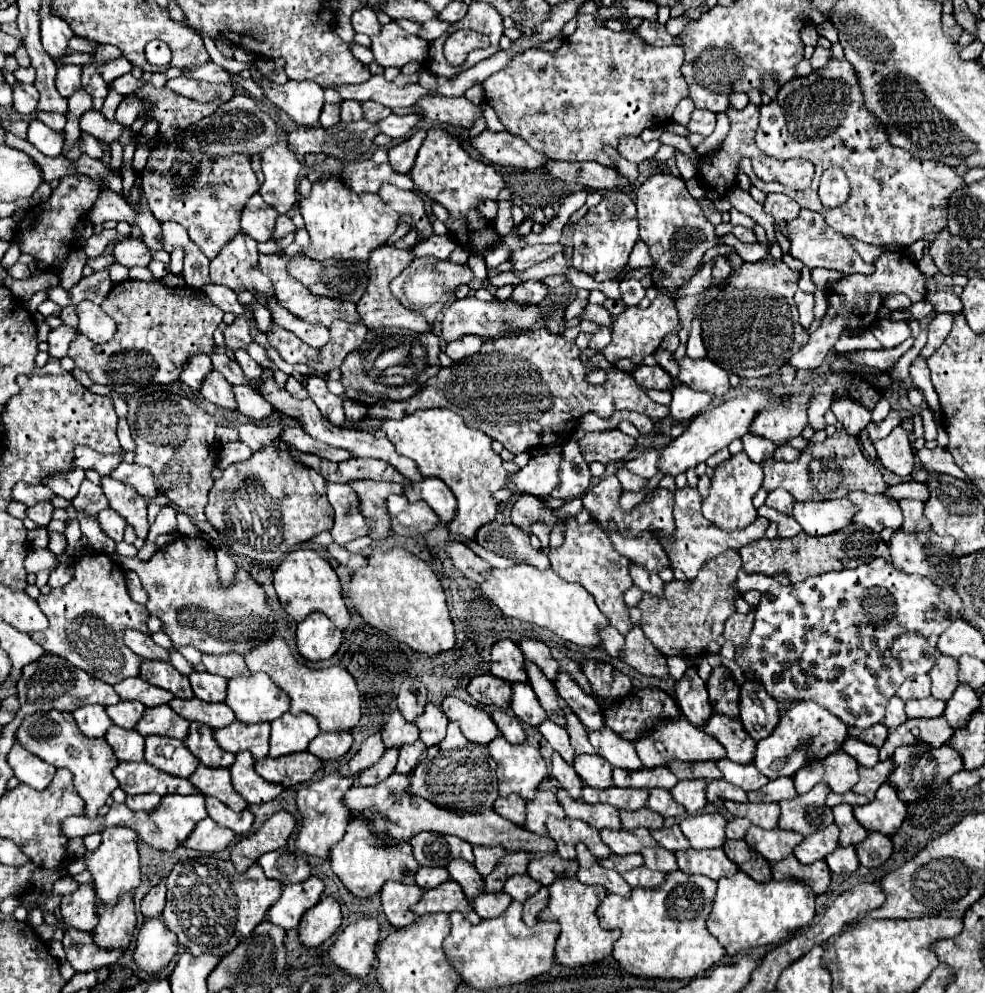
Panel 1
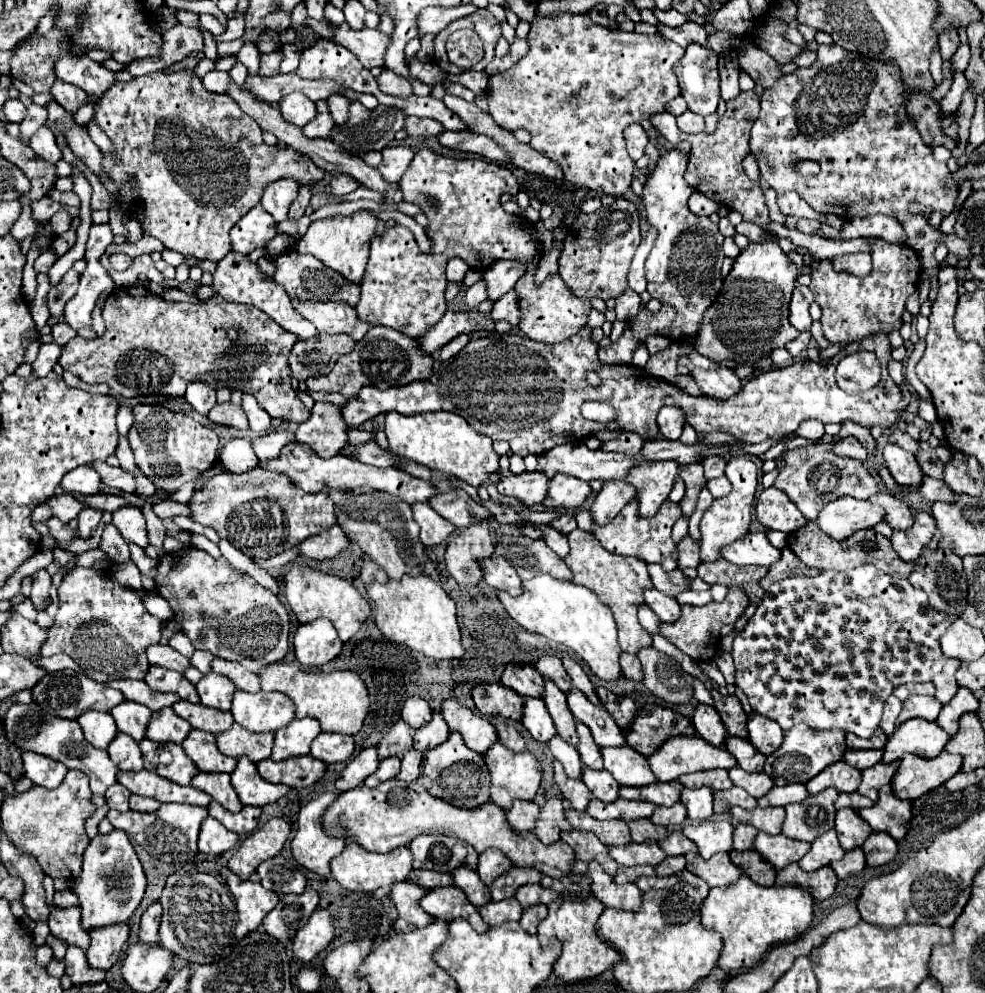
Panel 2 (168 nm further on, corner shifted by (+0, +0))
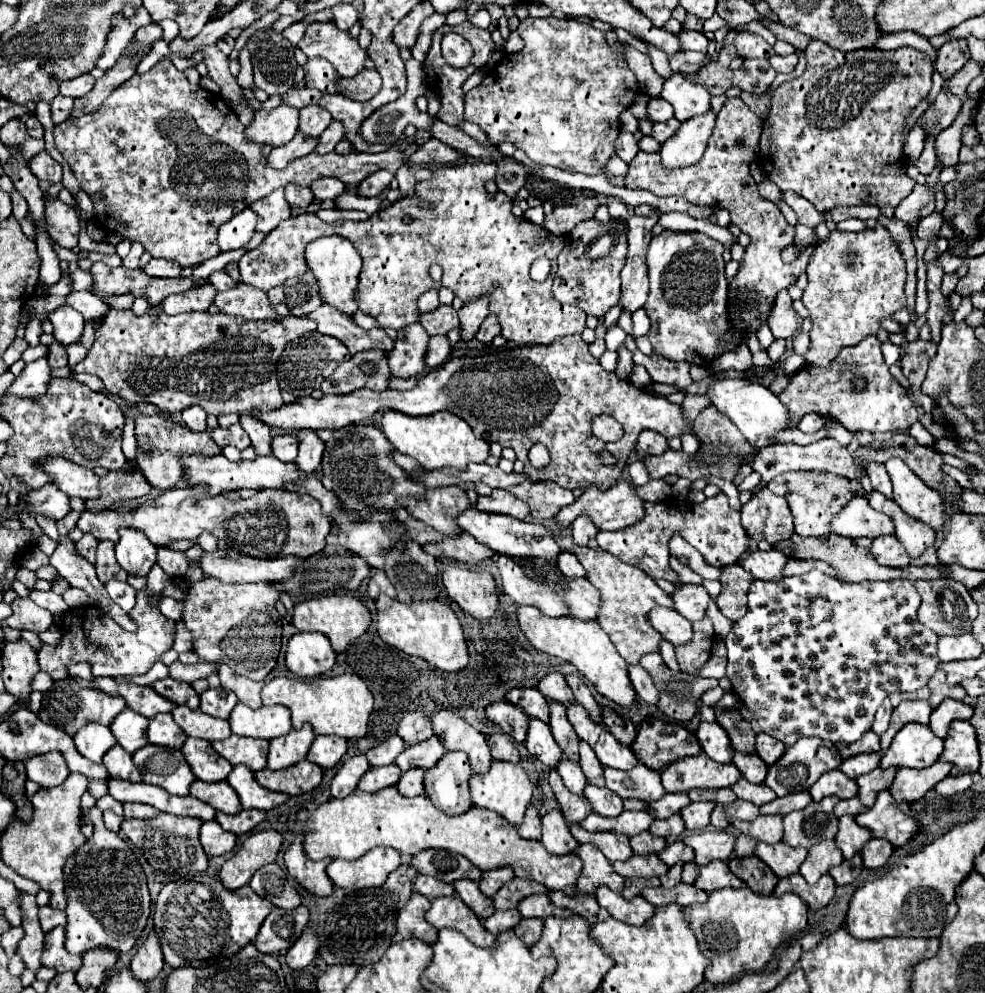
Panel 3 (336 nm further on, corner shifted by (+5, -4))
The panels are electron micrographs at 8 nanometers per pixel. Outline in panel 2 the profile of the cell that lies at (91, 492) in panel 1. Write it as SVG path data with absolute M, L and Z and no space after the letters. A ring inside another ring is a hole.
M88 507L88 509L84 509L80 513L80 517L78 517L78 533L80 533L80 537L84 541L88 541L92 537L92 533L96 531L96 527L98 527L98 523L102 519L102 513L104 511L94 509L94 507Z

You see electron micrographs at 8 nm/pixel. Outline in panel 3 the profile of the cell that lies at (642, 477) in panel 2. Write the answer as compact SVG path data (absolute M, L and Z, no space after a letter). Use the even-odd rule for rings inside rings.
M631 477L625 479L617 479L609 489L601 489L601 487L587 487L585 493L571 505L559 511L559 515L555 517L559 521L559 525L567 527L569 523L573 523L573 519L577 519L577 515L581 513L589 513L593 515L593 521L597 521L599 529L607 529L607 531L617 531L629 525L639 523L645 517L645 501L639 497L637 487L633 483Z

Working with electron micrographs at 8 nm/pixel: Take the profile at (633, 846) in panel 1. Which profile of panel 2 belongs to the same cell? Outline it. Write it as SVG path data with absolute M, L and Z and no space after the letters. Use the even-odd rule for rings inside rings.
M646 841L646 843L630 843L624 847L610 847L610 857L624 867L634 867L634 865L652 865L656 867L666 859L666 853L658 847L656 841Z

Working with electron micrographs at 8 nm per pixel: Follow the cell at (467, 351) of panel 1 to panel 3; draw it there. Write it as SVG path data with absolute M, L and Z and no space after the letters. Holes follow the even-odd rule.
M445 335L431 337L429 351L427 351L427 365L429 367L439 367L441 363L445 363L449 353L451 353L451 343L449 343L449 339Z

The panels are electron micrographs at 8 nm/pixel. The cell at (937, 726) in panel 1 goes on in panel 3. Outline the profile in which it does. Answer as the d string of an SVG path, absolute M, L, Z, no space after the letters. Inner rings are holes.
M908 723L895 735L891 747L883 753L879 767L925 769L939 759L941 751L943 739L939 739L928 725Z

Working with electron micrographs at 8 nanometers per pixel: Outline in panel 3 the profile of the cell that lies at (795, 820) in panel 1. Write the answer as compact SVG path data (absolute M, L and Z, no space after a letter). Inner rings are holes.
M825 797L821 803L809 803L805 809L801 811L793 811L783 815L783 825L785 825L785 835L783 841L791 847L805 847L809 849L811 845L825 841L825 839L833 839L837 833L837 817L833 815L833 807L835 803L839 803L839 797Z

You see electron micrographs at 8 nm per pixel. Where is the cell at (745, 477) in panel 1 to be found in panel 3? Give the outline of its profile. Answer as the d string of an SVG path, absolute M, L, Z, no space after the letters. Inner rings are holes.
M719 493L713 499L705 499L703 503L693 505L689 511L677 511L678 505L672 501L646 502L645 519L637 523L637 527L625 527L621 531L599 531L597 543L601 549L619 557L623 563L635 565L643 569L651 579L667 579L675 585L681 585L675 571L669 567L669 547L667 541L675 531L681 535L703 555L703 559L713 567L723 567L729 563L737 563L743 551L747 551L749 537L741 525L739 511L731 509L727 497Z

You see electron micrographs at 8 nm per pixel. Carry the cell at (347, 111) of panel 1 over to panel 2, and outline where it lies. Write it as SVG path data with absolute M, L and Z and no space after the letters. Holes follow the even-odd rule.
M332 95L326 101L328 101L328 111L330 111L334 123L342 125L348 119L348 105L350 105L350 101L346 97L342 97L342 95Z

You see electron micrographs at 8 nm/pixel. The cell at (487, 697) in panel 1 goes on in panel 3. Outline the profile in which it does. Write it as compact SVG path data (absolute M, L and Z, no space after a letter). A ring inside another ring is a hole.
M497 701L485 709L485 715L489 721L499 725L501 731L511 735L515 741L519 741L519 743L525 741L529 717L525 715L525 711L521 711L521 707L515 707L509 701Z

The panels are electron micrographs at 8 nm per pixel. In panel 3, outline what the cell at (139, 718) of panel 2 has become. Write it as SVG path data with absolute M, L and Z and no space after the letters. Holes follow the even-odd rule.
M123 709L111 723L111 731L117 739L117 743L129 751L135 753L137 749L141 749L143 745L147 745L147 723L149 719L145 719L143 715L131 711L131 709Z

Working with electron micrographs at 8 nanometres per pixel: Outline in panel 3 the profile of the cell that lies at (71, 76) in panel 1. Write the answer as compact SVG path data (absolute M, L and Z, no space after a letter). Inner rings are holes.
M57 95L53 101L51 101L51 111L53 111L53 123L61 123L65 119L69 119L71 115L71 109L73 109L73 97L65 97L65 95Z

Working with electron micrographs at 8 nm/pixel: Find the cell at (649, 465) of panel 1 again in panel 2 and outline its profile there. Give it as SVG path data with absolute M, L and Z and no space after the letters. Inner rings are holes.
M606 481L602 485L602 491L596 495L592 503L592 509L590 509L592 521L598 525L610 523L620 513L620 509L630 499L634 499L634 495L636 495L636 489L630 487L626 481Z

